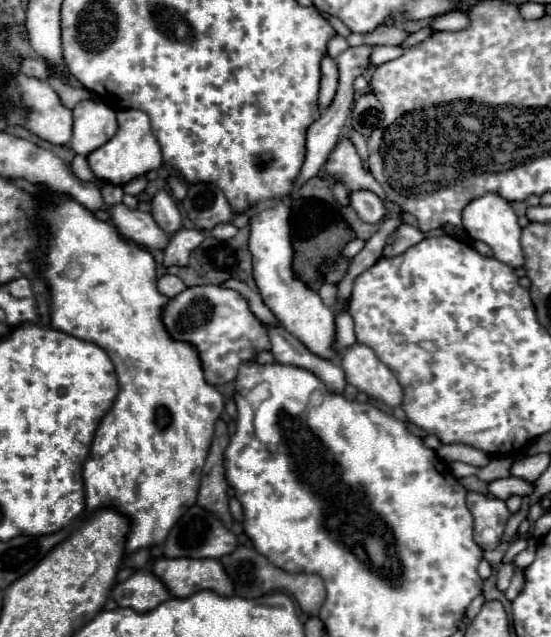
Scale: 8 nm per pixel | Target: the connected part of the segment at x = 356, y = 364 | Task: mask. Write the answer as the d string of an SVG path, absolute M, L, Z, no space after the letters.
M359 343L355 349L343 353L341 365L347 381L359 391L365 391L369 397L389 405L391 409L403 403L403 387L391 369L383 365L367 345Z

